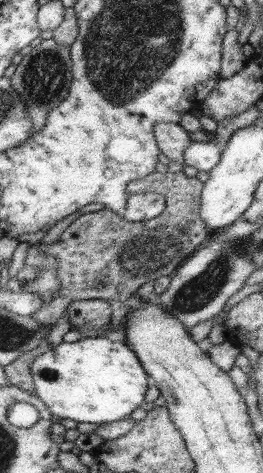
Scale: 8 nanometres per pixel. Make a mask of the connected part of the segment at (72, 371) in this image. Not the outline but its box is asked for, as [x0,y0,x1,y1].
[27,337,149,425]

